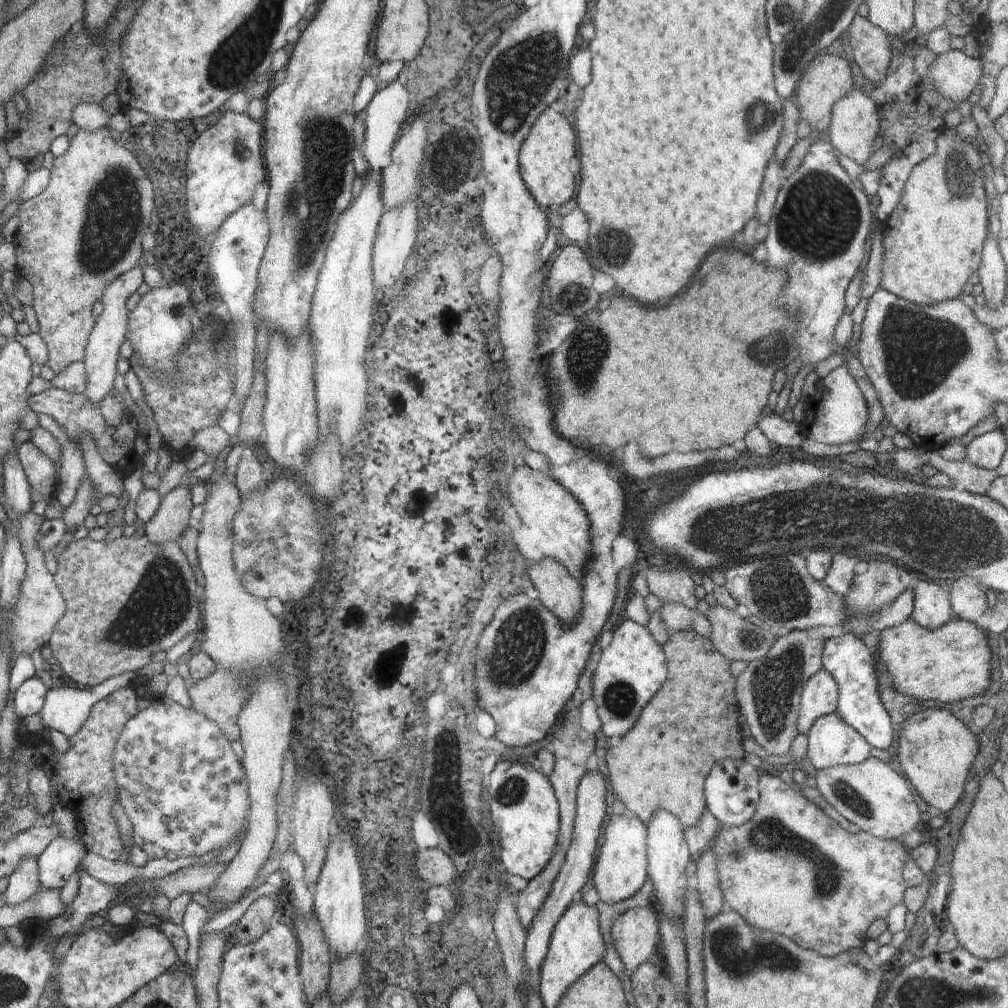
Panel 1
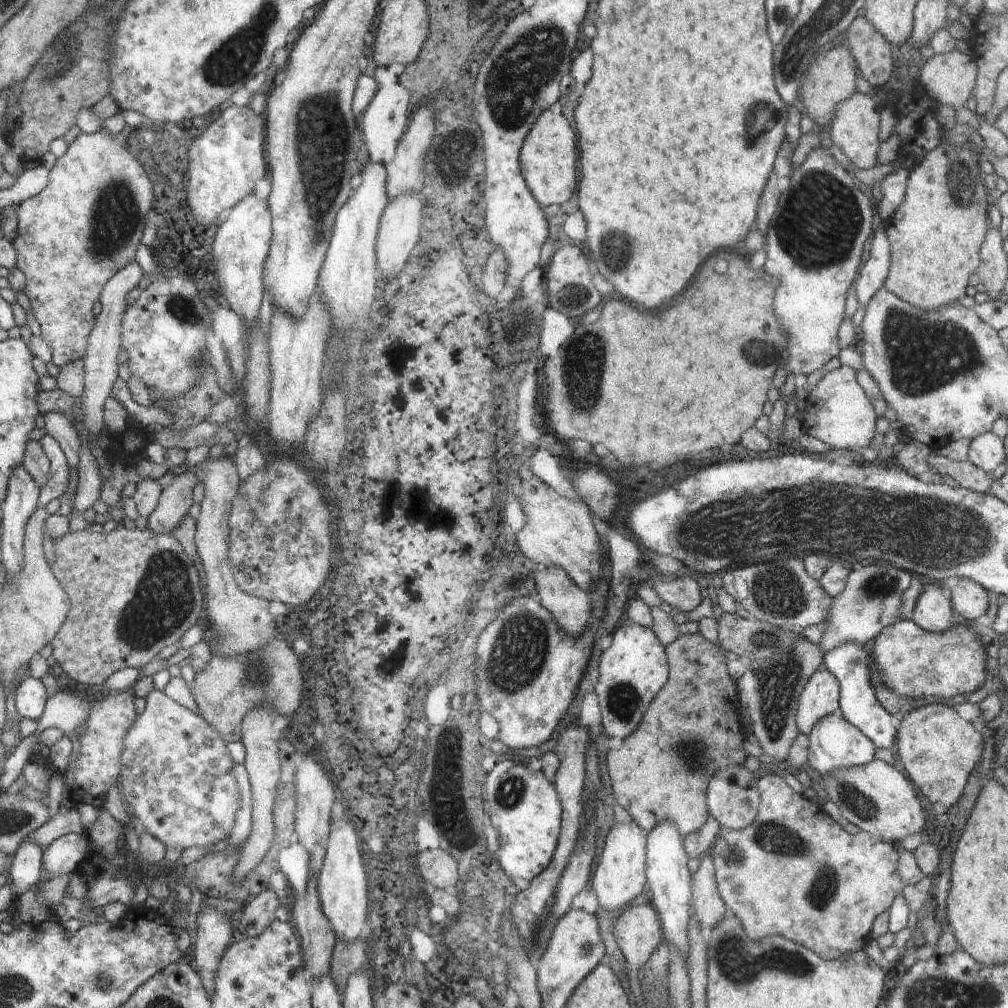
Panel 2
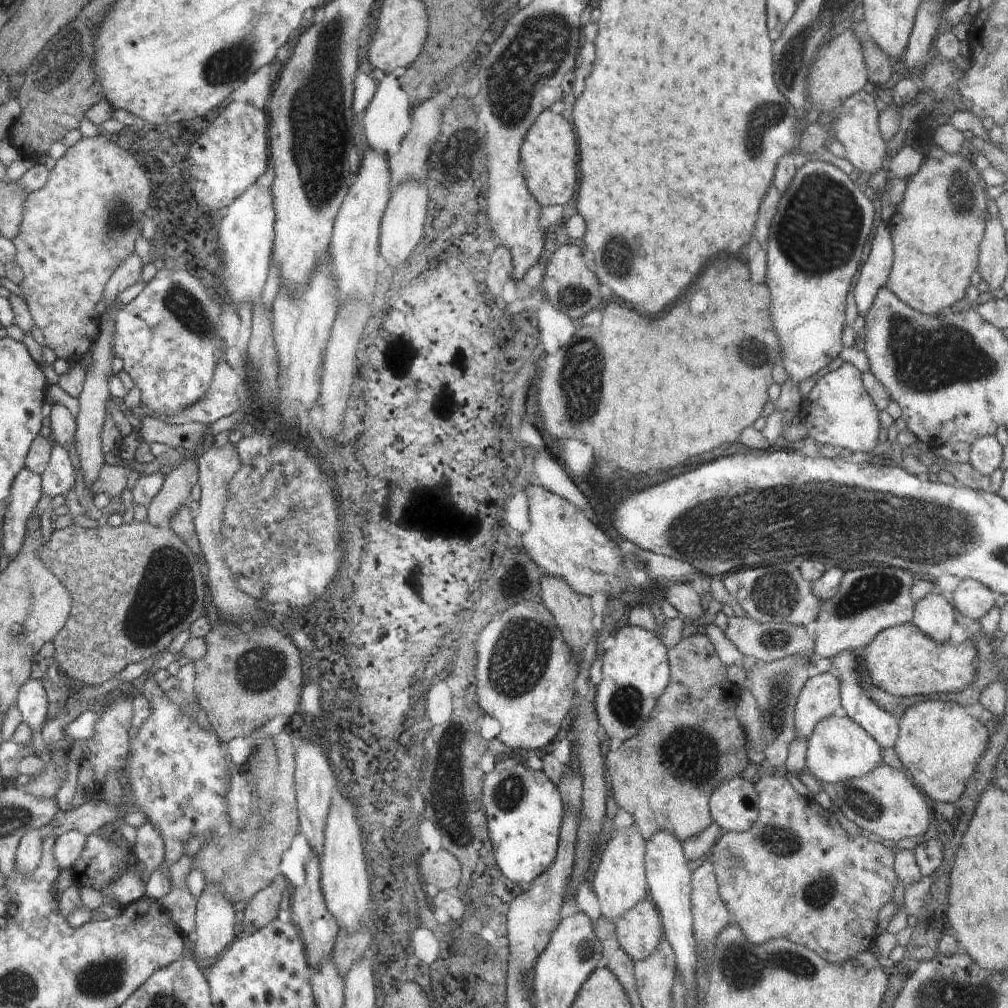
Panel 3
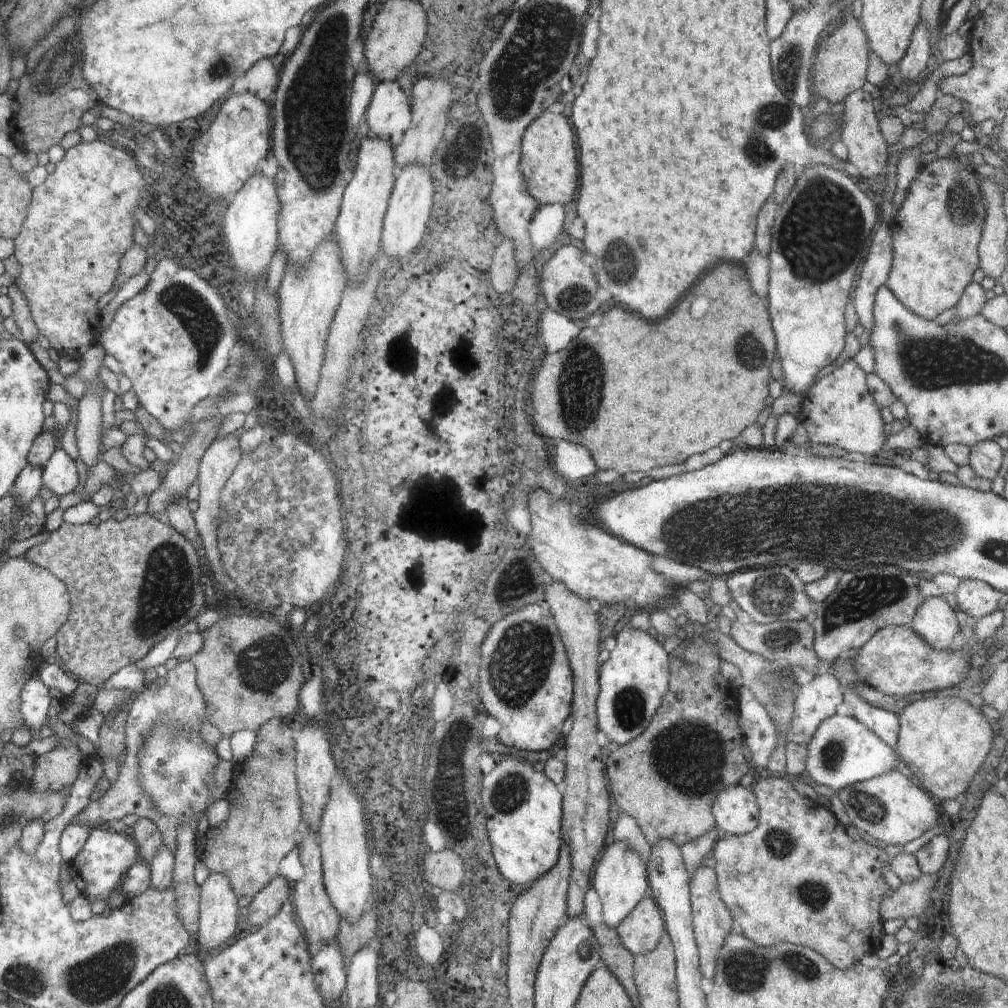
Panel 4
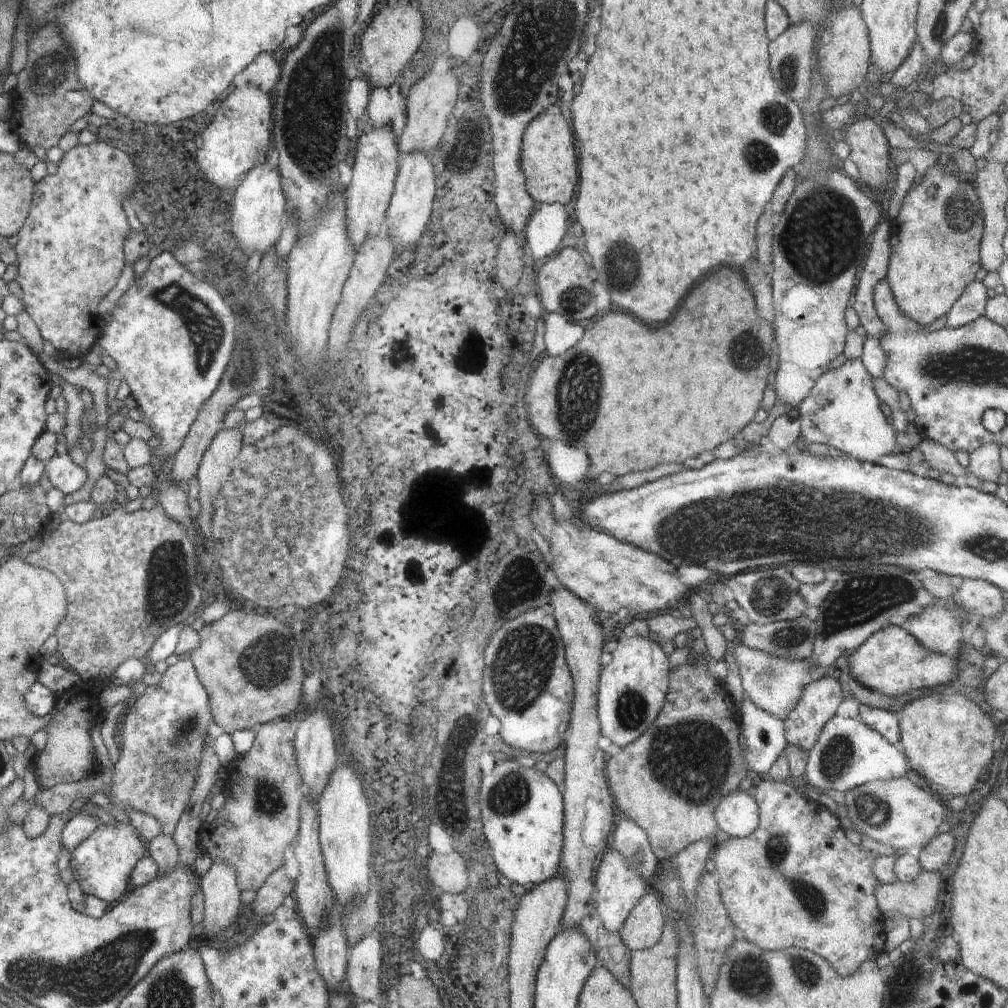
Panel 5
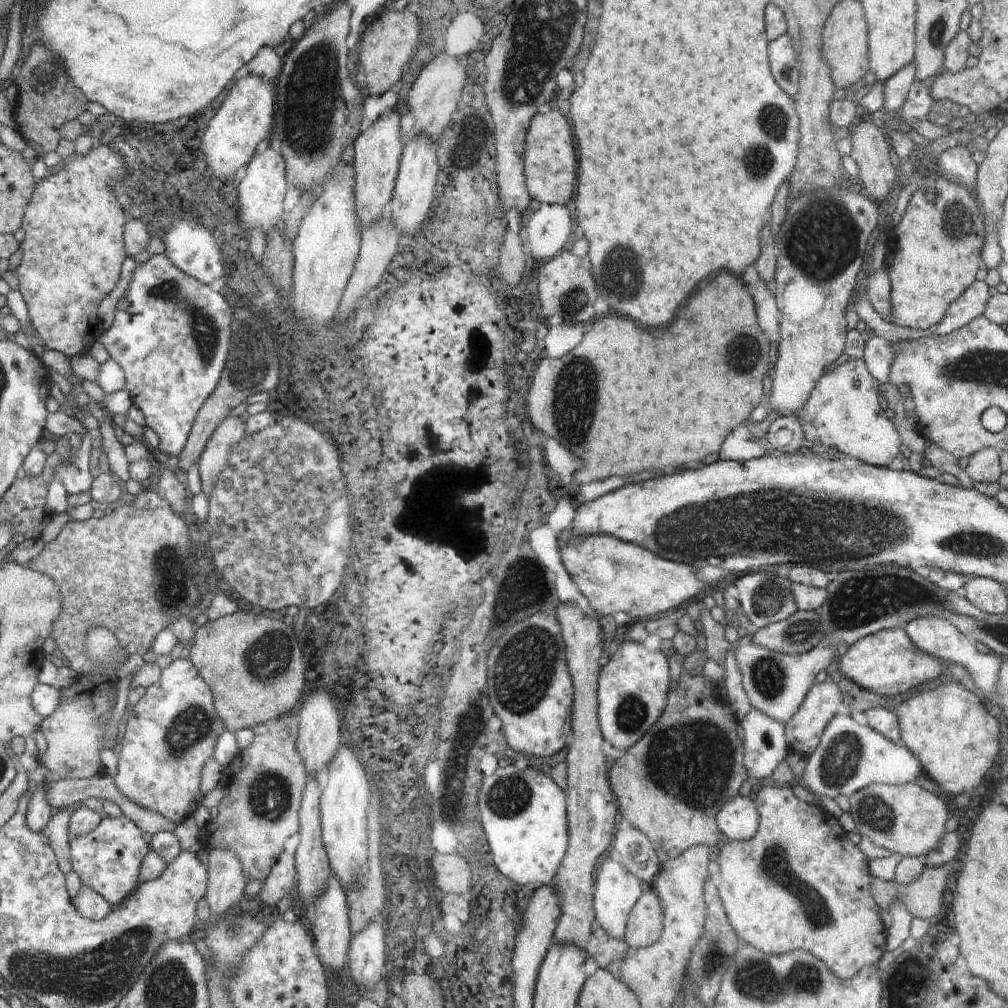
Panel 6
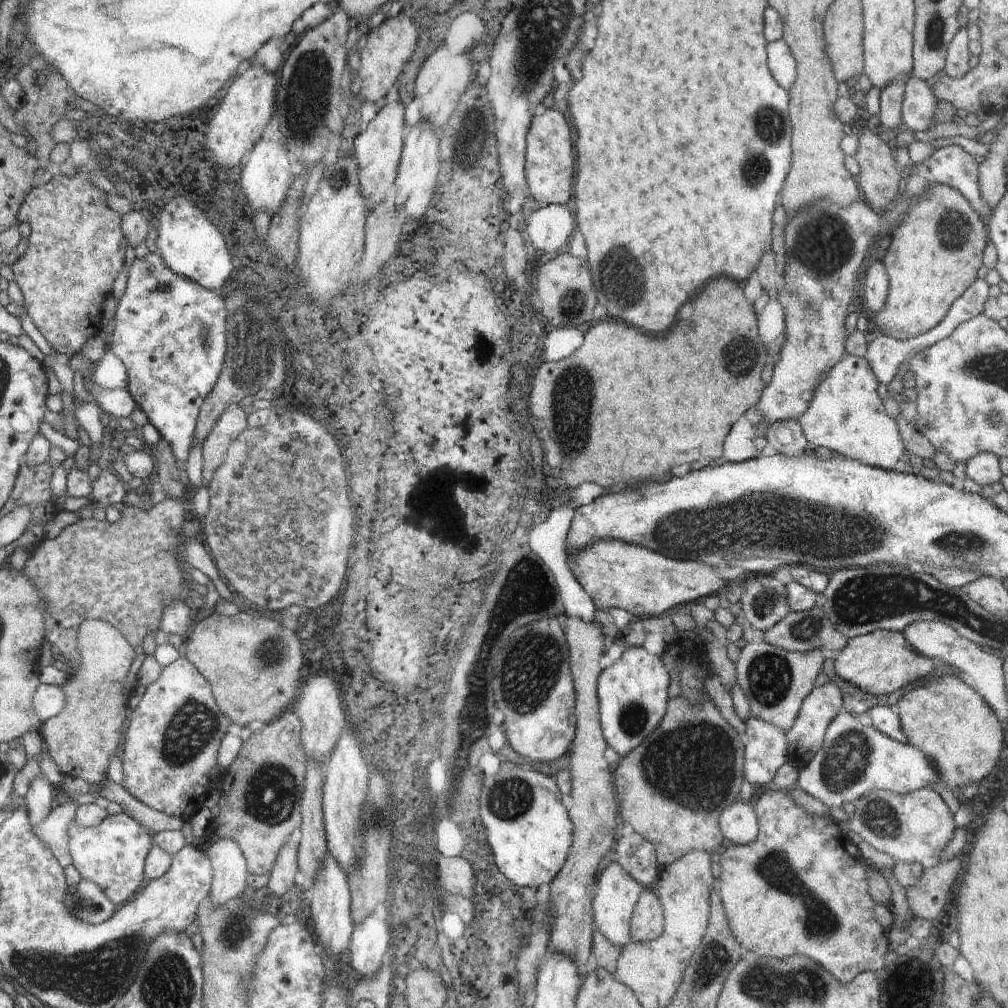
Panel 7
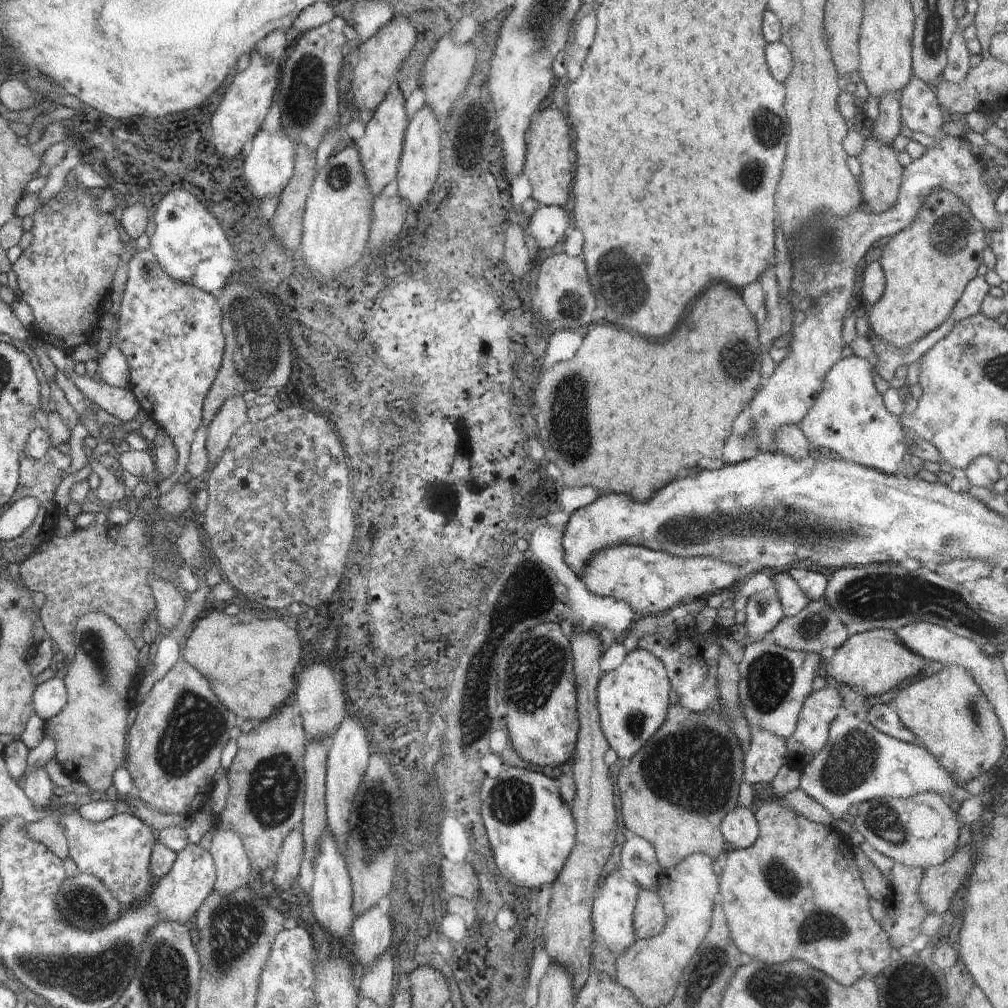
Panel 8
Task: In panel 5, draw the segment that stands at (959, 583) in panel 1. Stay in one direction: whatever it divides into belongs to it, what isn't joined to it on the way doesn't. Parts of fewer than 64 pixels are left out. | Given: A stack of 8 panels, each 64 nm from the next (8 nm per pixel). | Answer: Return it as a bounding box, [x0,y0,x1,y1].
[956,579,1006,617]

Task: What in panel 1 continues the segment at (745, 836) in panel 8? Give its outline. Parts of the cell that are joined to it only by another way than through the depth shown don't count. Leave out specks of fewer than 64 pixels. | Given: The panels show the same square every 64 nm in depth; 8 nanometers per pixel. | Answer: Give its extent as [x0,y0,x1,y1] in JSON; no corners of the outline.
[705,758,760,826]

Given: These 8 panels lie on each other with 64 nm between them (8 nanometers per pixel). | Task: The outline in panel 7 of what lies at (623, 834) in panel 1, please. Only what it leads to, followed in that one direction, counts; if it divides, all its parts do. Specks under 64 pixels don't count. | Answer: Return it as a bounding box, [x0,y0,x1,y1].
[593,862,645,947]

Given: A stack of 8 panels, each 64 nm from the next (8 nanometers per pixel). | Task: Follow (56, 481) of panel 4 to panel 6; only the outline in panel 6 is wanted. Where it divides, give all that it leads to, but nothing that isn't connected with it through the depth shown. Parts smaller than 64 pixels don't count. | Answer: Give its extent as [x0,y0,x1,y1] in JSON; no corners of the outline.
[54,441,93,495]

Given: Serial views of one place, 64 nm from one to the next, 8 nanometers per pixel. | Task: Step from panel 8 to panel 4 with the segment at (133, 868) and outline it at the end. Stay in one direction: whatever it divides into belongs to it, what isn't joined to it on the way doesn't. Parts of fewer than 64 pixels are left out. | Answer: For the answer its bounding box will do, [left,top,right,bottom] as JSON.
[68,827,140,900]

